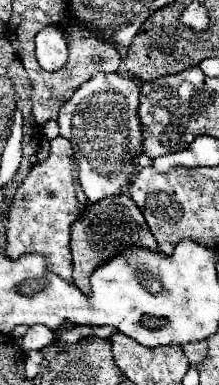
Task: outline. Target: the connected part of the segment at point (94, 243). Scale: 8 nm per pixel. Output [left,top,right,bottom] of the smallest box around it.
[71,194,157,292]

